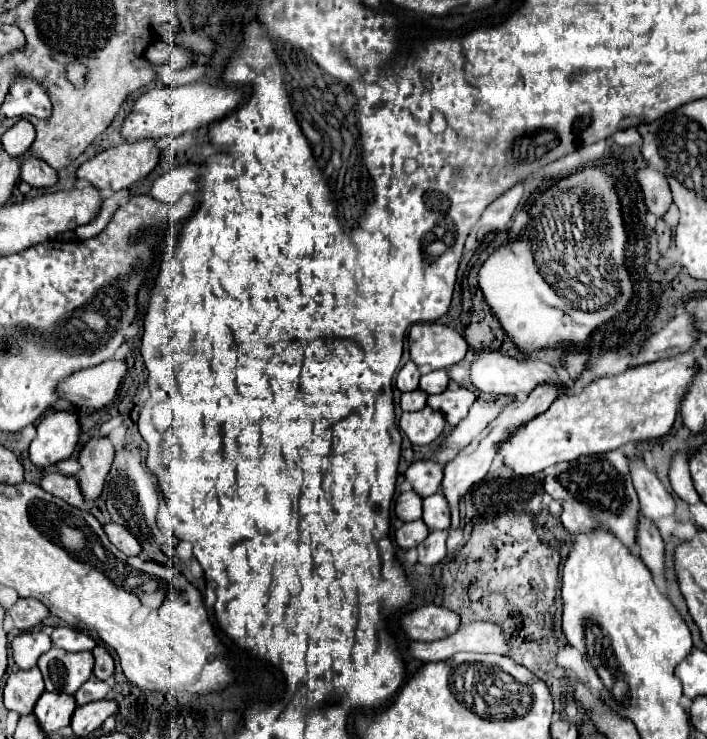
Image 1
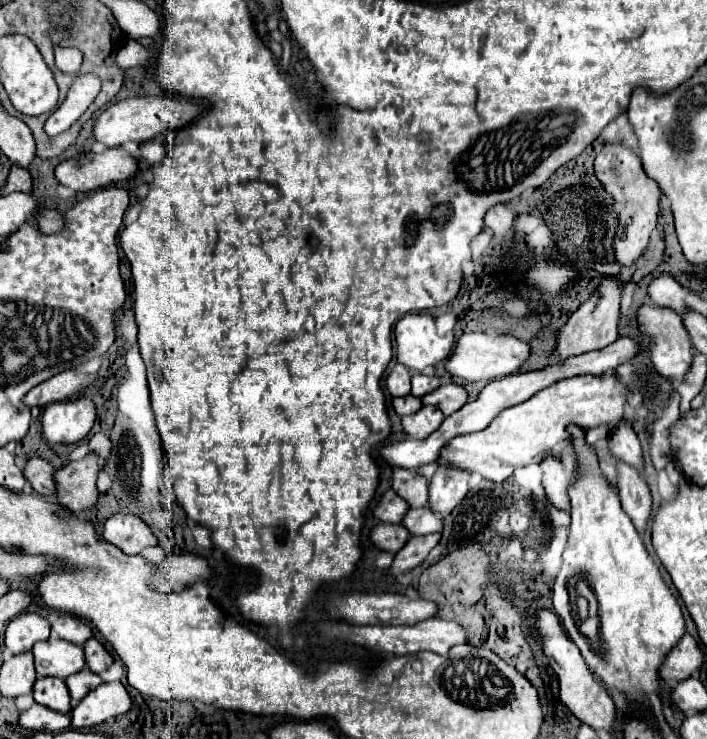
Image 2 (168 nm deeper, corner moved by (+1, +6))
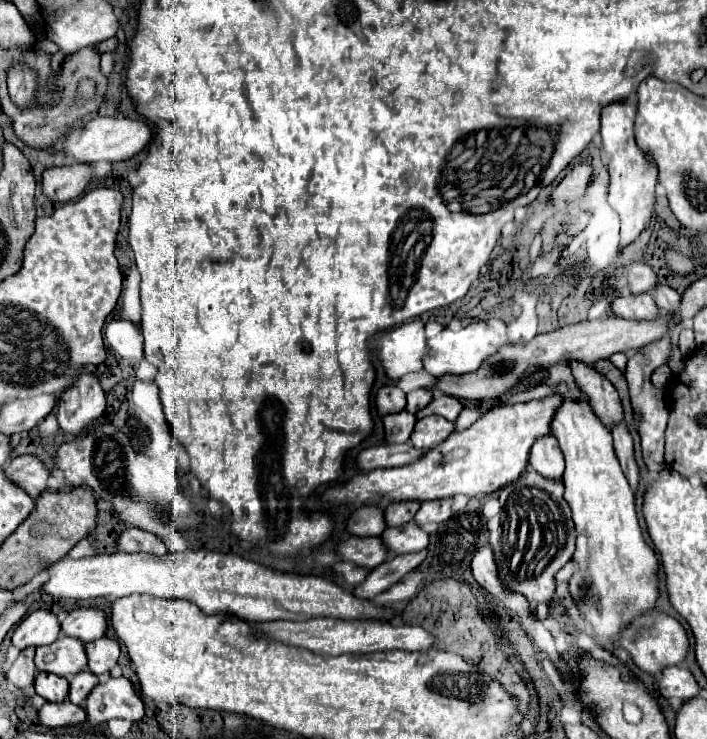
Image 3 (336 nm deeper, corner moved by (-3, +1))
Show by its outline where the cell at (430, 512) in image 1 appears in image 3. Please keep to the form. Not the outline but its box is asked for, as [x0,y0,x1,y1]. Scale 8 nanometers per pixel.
[380,522,428,556]

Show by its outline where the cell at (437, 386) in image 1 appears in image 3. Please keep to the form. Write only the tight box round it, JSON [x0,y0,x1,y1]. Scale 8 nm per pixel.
[406,388,432,414]

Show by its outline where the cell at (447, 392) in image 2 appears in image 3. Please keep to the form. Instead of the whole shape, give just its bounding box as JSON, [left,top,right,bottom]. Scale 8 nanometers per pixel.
[416,394,462,422]

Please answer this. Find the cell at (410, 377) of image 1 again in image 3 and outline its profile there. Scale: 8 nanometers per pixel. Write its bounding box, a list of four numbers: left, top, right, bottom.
[374,384,406,416]

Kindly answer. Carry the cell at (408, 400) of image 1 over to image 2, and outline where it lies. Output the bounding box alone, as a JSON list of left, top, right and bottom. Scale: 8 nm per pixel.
[392,395,422,417]

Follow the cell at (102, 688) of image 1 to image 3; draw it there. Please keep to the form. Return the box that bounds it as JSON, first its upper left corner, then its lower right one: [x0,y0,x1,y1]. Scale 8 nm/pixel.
[68,670,98,706]

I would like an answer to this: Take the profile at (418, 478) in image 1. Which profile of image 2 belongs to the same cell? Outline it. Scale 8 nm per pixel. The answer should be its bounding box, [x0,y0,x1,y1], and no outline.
[392,469,428,507]

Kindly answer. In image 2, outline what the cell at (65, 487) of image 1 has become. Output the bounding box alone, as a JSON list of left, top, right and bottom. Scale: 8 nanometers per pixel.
[24,457,56,495]

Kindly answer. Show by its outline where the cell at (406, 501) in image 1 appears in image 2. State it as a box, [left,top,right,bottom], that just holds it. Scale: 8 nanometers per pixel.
[374,489,410,523]

